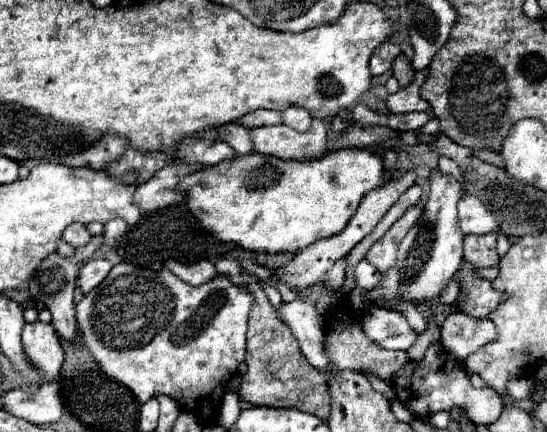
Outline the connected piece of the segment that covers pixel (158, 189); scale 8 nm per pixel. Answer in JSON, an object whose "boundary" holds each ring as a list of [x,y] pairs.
{"boundary":[[[174,159],[174,165],[166,165],[166,169],[160,169],[146,183],[138,185],[134,203],[144,211],[154,211],[180,203],[184,199],[184,193],[178,191],[178,183],[184,177],[202,171],[202,167],[204,165],[186,165],[186,161]]]}

